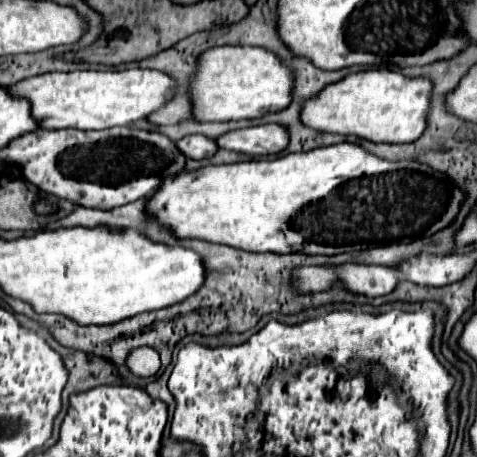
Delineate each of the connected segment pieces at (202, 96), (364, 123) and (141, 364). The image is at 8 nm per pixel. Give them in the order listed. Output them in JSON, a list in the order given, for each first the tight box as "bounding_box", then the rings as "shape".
[{"bounding_box":[191,46,295,122],"shape":[[[219,46],[207,50],[199,58],[199,78],[193,80],[191,98],[193,98],[193,114],[195,120],[201,122],[229,122],[229,120],[243,120],[243,118],[261,118],[279,110],[285,110],[293,102],[293,88],[295,88],[295,74],[283,62],[279,62],[277,54],[271,54],[267,48],[255,46]]]},{"bounding_box":[301,70,433,142],"shape":[[[365,70],[349,74],[343,82],[327,86],[319,98],[305,102],[301,110],[301,120],[321,132],[333,132],[343,136],[359,136],[371,142],[415,142],[421,138],[429,110],[431,110],[433,82],[429,78],[407,78],[393,70]]]},{"bounding_box":[127,348,161,376],"shape":[[[139,348],[139,350],[133,350],[133,352],[129,354],[127,364],[129,364],[131,372],[137,374],[137,376],[153,376],[155,372],[158,372],[161,361],[155,349]]]}]

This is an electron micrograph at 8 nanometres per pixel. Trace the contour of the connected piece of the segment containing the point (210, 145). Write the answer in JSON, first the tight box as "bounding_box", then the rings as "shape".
{"bounding_box":[177,136,219,160],"shape":[[[185,136],[183,140],[179,140],[177,146],[191,160],[211,158],[219,150],[217,142],[211,140],[211,138],[207,138],[207,136]]]}

